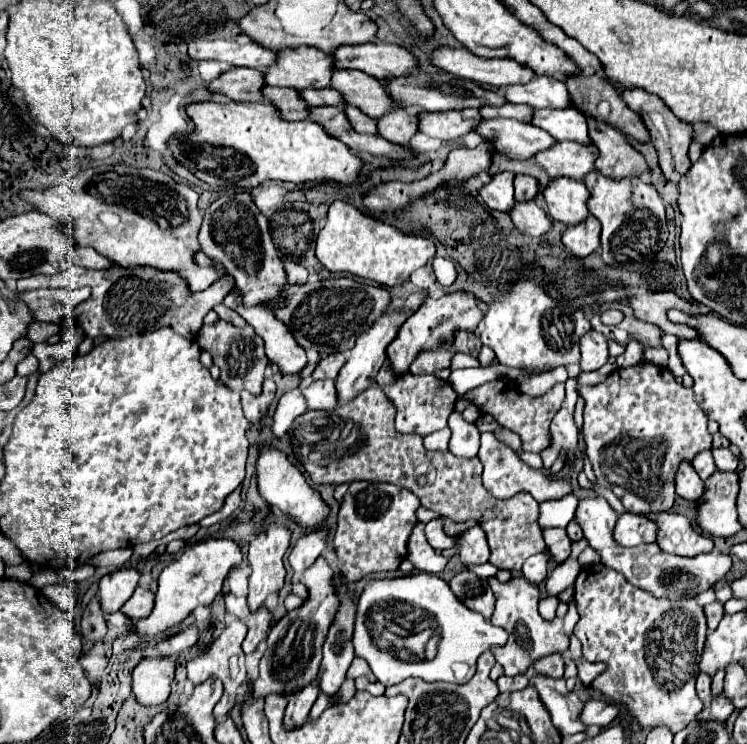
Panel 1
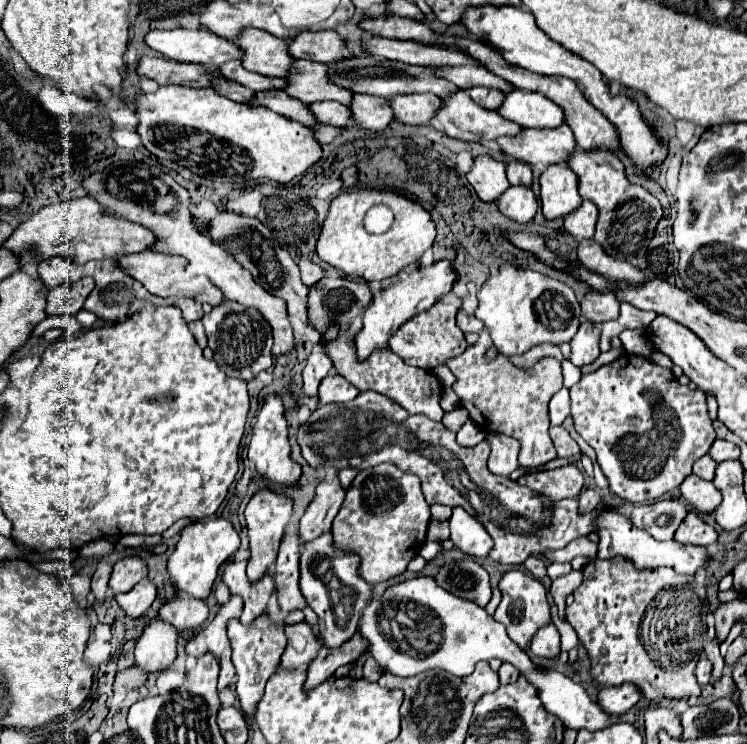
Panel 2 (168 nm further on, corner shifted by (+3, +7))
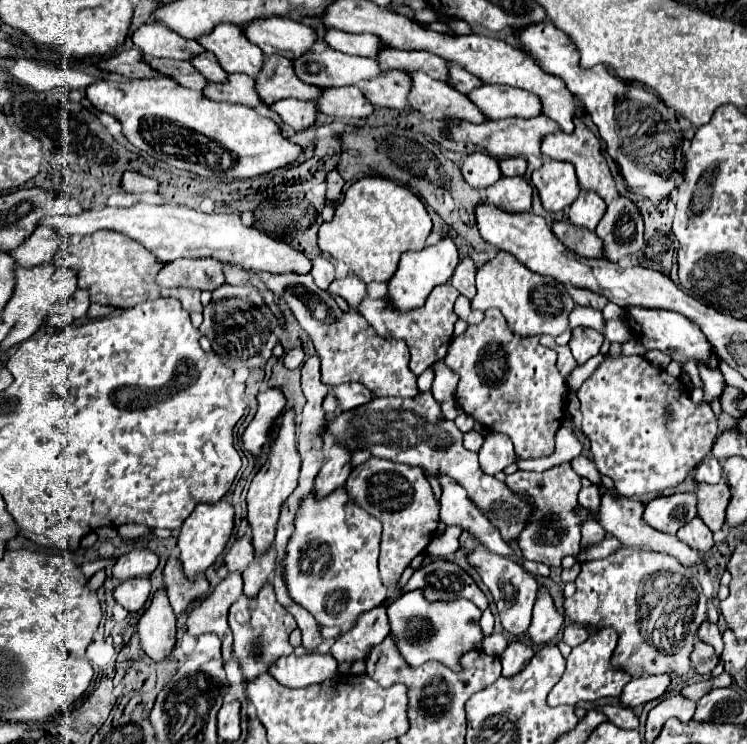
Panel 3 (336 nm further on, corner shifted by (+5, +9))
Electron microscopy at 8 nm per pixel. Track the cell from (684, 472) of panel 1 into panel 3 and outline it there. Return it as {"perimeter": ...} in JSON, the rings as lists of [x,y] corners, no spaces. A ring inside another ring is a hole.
{"perimeter":[[[727,482],[719,484],[697,484],[697,516],[713,530],[721,530],[725,522],[725,508],[731,498]]]}

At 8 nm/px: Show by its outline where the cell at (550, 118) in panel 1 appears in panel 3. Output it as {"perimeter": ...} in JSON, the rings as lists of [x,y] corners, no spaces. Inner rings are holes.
{"perimeter":[[[487,86],[469,94],[471,102],[491,120],[501,118],[533,118],[541,116],[541,98],[513,86]]]}

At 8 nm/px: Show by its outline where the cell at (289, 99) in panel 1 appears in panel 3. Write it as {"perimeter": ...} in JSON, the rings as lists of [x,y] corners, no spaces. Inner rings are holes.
{"perimeter":[[[149,58],[147,60],[155,70],[159,70],[161,74],[177,80],[179,84],[191,88],[191,90],[205,90],[205,86],[209,84],[209,80],[203,74],[197,74],[197,70],[193,70],[193,66],[189,66],[189,62],[179,62],[179,60],[161,60],[161,58]]]}

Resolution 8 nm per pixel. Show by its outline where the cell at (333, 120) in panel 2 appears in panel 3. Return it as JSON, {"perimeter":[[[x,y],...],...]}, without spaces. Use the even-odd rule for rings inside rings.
{"perimeter":[[[281,100],[281,102],[275,102],[273,106],[273,112],[277,112],[283,122],[295,130],[303,130],[303,128],[309,128],[317,122],[317,106],[315,102],[309,102],[309,100]]]}

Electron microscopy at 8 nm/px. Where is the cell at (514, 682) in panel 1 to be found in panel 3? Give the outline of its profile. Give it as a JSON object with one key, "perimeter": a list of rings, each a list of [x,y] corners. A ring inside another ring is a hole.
{"perimeter":[[[511,642],[507,646],[507,650],[501,654],[501,662],[503,662],[501,676],[509,678],[509,676],[521,672],[529,664],[531,658],[533,658],[533,650],[529,646],[525,646],[521,642]]]}

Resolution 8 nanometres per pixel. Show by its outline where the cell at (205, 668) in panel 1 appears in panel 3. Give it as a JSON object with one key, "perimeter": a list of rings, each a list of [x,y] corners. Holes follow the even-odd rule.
{"perimeter":[[[239,572],[227,574],[221,584],[207,594],[189,614],[187,630],[191,636],[201,634],[217,634],[223,642],[223,662],[227,662],[233,654],[233,638],[227,624],[229,606],[243,594],[243,580]]]}

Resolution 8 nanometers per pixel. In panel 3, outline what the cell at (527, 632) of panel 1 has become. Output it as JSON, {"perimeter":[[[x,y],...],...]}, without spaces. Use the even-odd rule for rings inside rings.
{"perimeter":[[[477,544],[477,548],[469,554],[469,564],[479,572],[479,576],[485,582],[485,586],[493,594],[493,600],[497,604],[503,628],[509,634],[515,634],[515,636],[525,634],[529,624],[531,624],[531,610],[533,610],[533,604],[537,600],[537,592],[539,592],[539,584],[533,578],[533,574],[525,572],[521,568],[521,564],[513,562],[511,558],[497,556],[497,554],[485,550],[481,544]]]}

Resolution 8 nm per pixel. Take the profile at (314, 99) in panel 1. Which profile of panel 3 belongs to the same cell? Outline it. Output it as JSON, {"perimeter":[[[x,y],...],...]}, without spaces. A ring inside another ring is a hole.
{"perimeter":[[[205,52],[205,54],[195,56],[195,58],[191,60],[191,64],[193,64],[205,78],[209,78],[211,82],[225,82],[225,78],[229,78],[227,72],[221,70],[221,64],[217,62],[217,56],[215,56],[213,52]]]}

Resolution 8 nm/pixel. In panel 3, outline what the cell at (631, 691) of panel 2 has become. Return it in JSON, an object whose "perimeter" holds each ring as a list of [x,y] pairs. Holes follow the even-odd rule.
{"perimeter":[[[661,674],[661,676],[641,676],[641,678],[633,678],[621,692],[619,702],[627,708],[635,708],[639,704],[651,702],[655,698],[659,698],[661,694],[665,694],[669,686],[669,676]]]}

